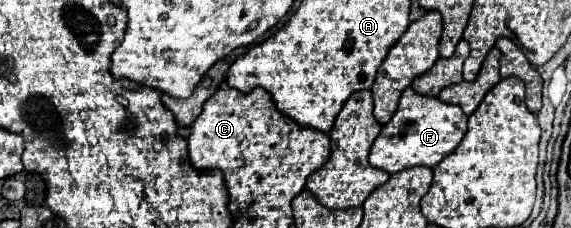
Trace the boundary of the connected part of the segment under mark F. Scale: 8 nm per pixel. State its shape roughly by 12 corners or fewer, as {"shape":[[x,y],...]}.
{"shape":[[408,88],[368,160],[434,168],[462,142],[460,106]]}

